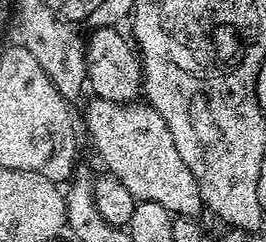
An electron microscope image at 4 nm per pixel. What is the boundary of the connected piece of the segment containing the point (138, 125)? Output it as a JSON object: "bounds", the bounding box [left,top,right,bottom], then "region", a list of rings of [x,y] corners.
{"bounds":[81,96,205,218],"region":[[[96,96],[90,100],[83,117],[81,113],[81,121],[87,124],[87,133],[100,159],[107,164],[106,172],[125,183],[136,201],[161,203],[173,215],[198,218],[205,206],[197,179],[181,159],[177,143],[173,143],[173,135],[158,111],[150,103],[122,105]]]}

